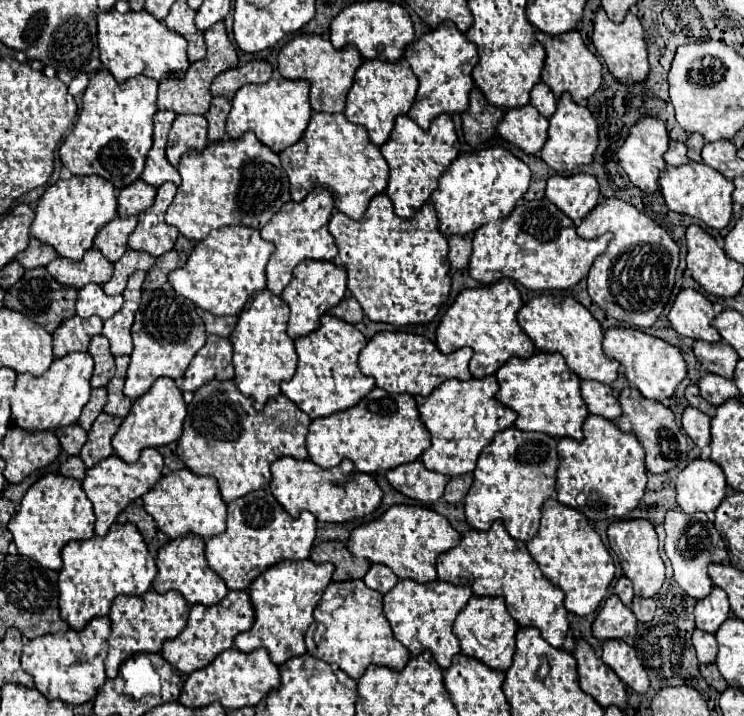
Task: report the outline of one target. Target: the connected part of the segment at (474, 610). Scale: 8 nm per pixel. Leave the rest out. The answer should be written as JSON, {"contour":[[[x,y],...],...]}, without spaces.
{"contour":[[[474,595],[454,621],[454,635],[460,641],[462,653],[482,661],[484,665],[496,671],[508,671],[508,667],[512,665],[512,655],[516,649],[516,641],[514,641],[516,631],[518,631],[518,625],[512,619],[512,615],[506,611],[502,597],[476,597]]]}

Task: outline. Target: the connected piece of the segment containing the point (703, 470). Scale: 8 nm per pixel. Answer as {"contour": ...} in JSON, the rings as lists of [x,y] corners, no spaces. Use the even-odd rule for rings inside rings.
{"contour":[[[696,459],[688,463],[676,479],[678,507],[684,513],[716,511],[728,493],[726,477],[714,461]]]}

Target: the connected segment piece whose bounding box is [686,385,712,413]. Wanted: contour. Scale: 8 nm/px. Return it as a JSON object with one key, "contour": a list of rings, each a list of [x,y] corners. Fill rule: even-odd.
{"contour":[[[690,385],[690,387],[686,389],[686,399],[688,399],[688,403],[690,403],[692,407],[696,407],[696,409],[700,409],[700,411],[704,411],[704,413],[708,413],[708,409],[712,407],[712,405],[700,395],[698,385]]]}

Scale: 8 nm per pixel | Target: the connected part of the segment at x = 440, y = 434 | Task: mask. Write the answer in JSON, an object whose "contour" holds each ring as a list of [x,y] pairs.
{"contour":[[[494,375],[484,379],[448,379],[438,389],[434,389],[428,397],[416,397],[420,417],[432,435],[432,445],[424,451],[422,463],[426,469],[458,477],[464,473],[472,473],[478,461],[480,451],[490,445],[492,437],[498,431],[504,431],[514,425],[516,411],[508,409],[496,399],[498,381]]]}

